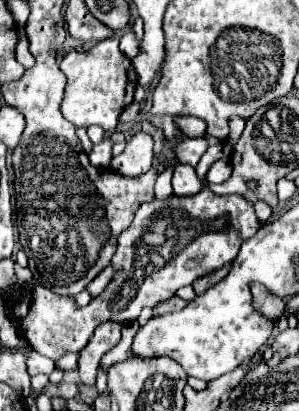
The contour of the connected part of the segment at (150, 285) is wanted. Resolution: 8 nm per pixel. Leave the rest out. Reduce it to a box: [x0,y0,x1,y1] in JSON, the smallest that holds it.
[16,188,261,361]

